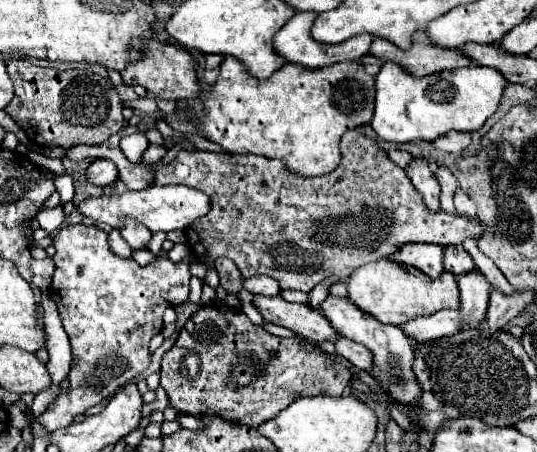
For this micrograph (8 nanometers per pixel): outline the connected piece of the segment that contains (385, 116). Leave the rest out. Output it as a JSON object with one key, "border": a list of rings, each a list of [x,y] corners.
{"border":[[[385,62],[377,74],[373,130],[387,142],[435,140],[451,130],[475,132],[497,110],[507,82],[489,66],[469,66],[437,72],[431,76],[411,76],[399,64]]]}

